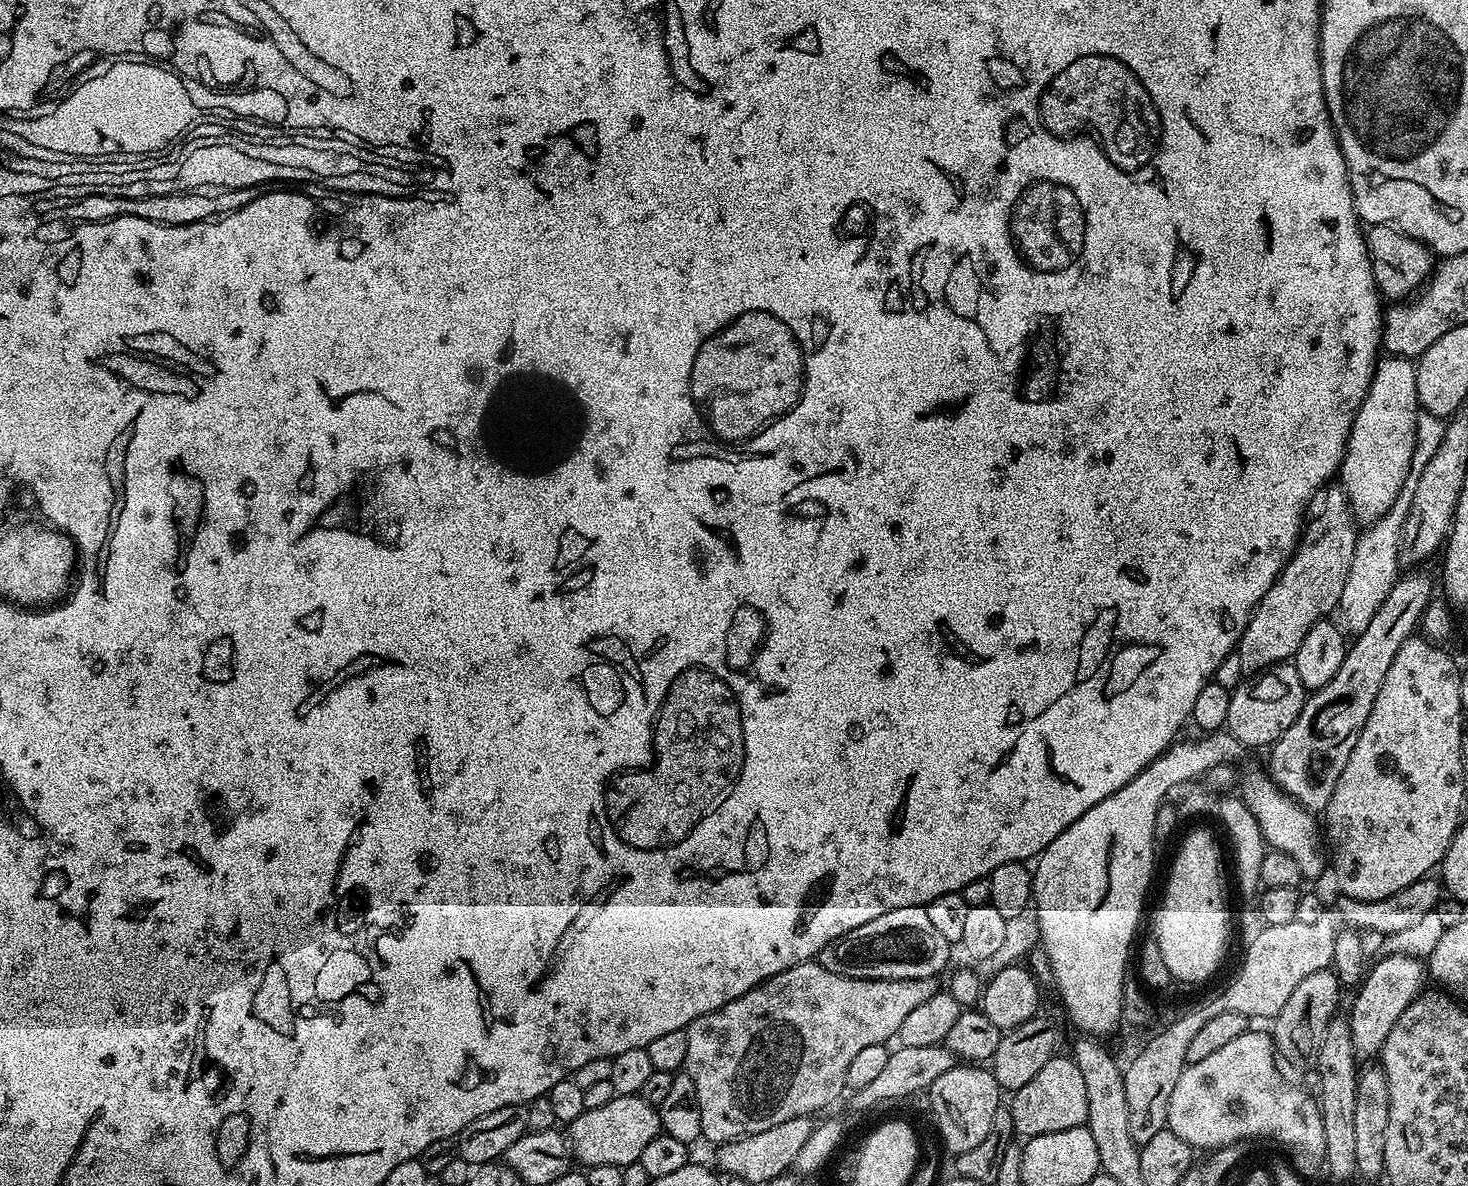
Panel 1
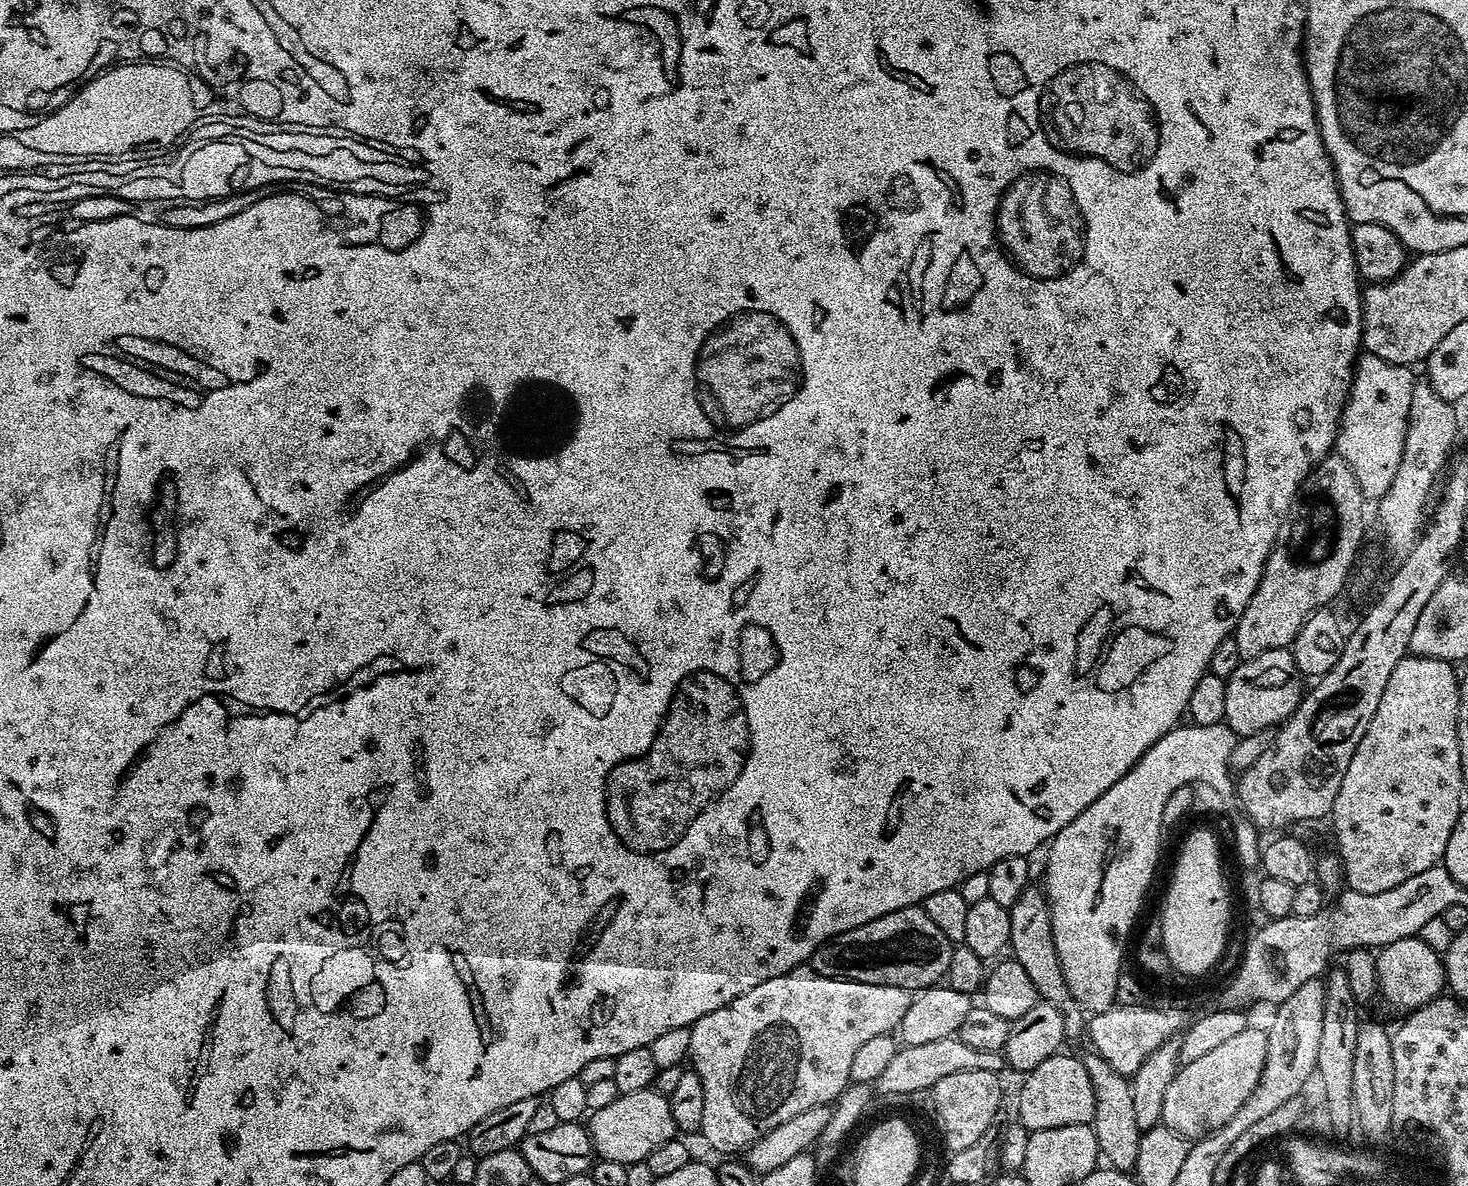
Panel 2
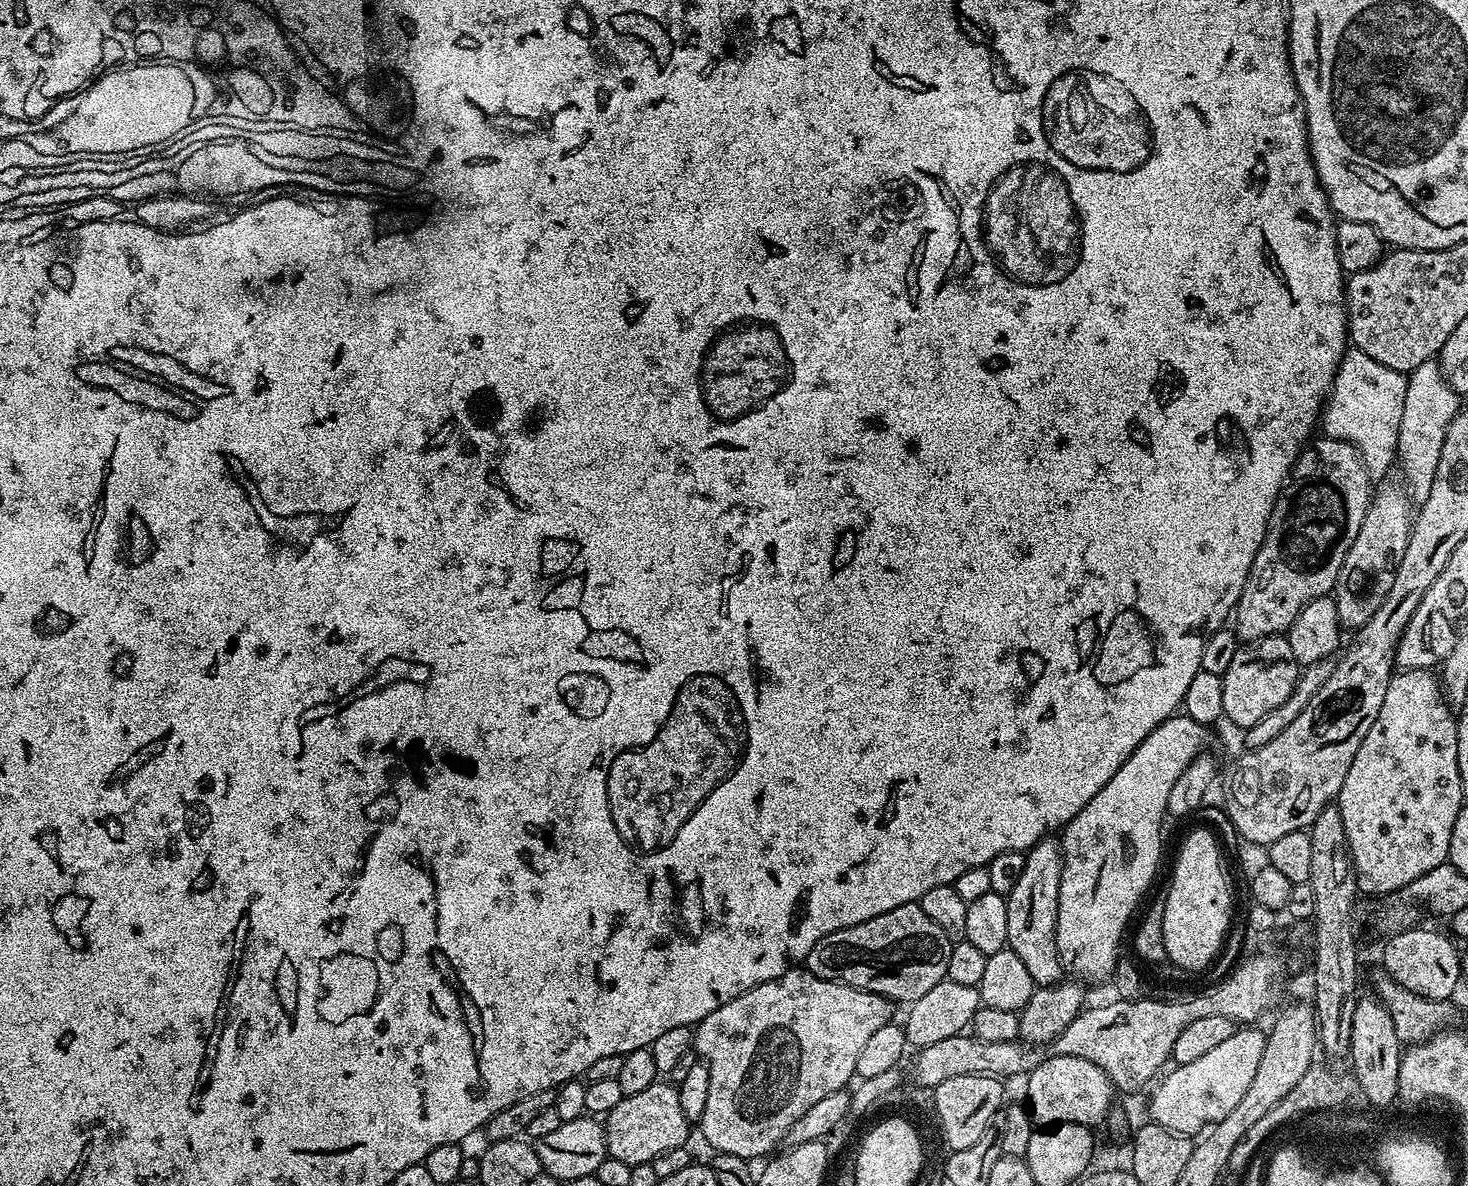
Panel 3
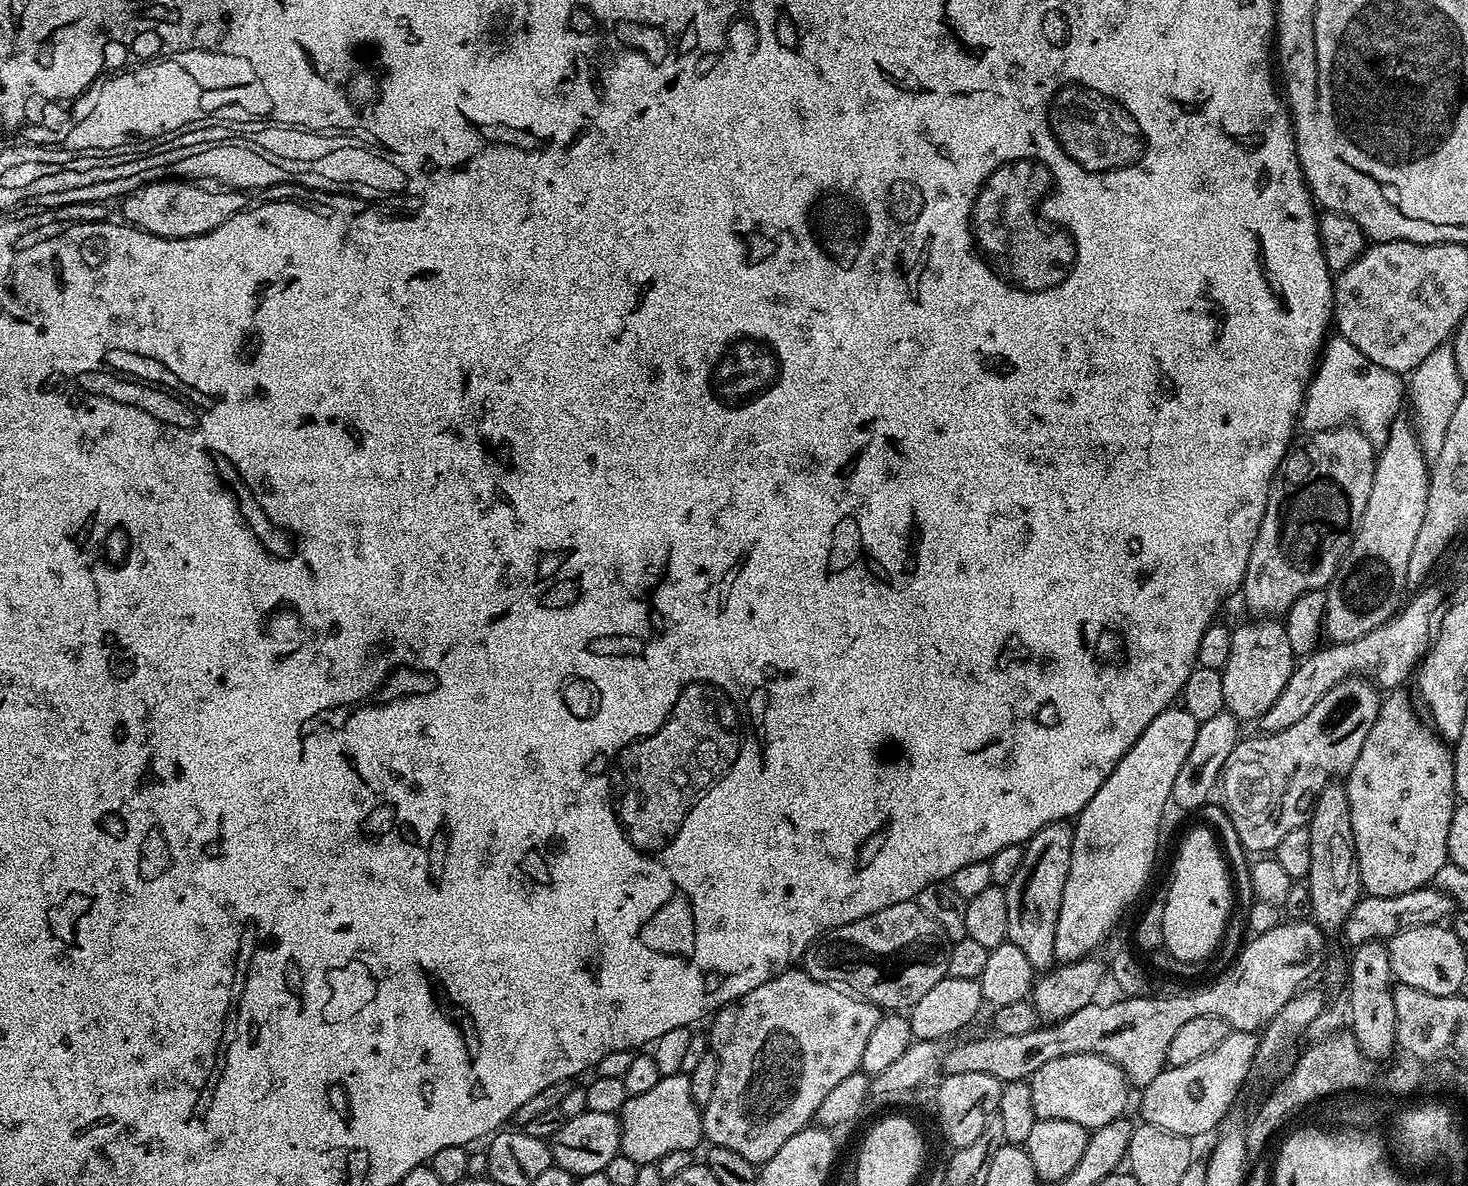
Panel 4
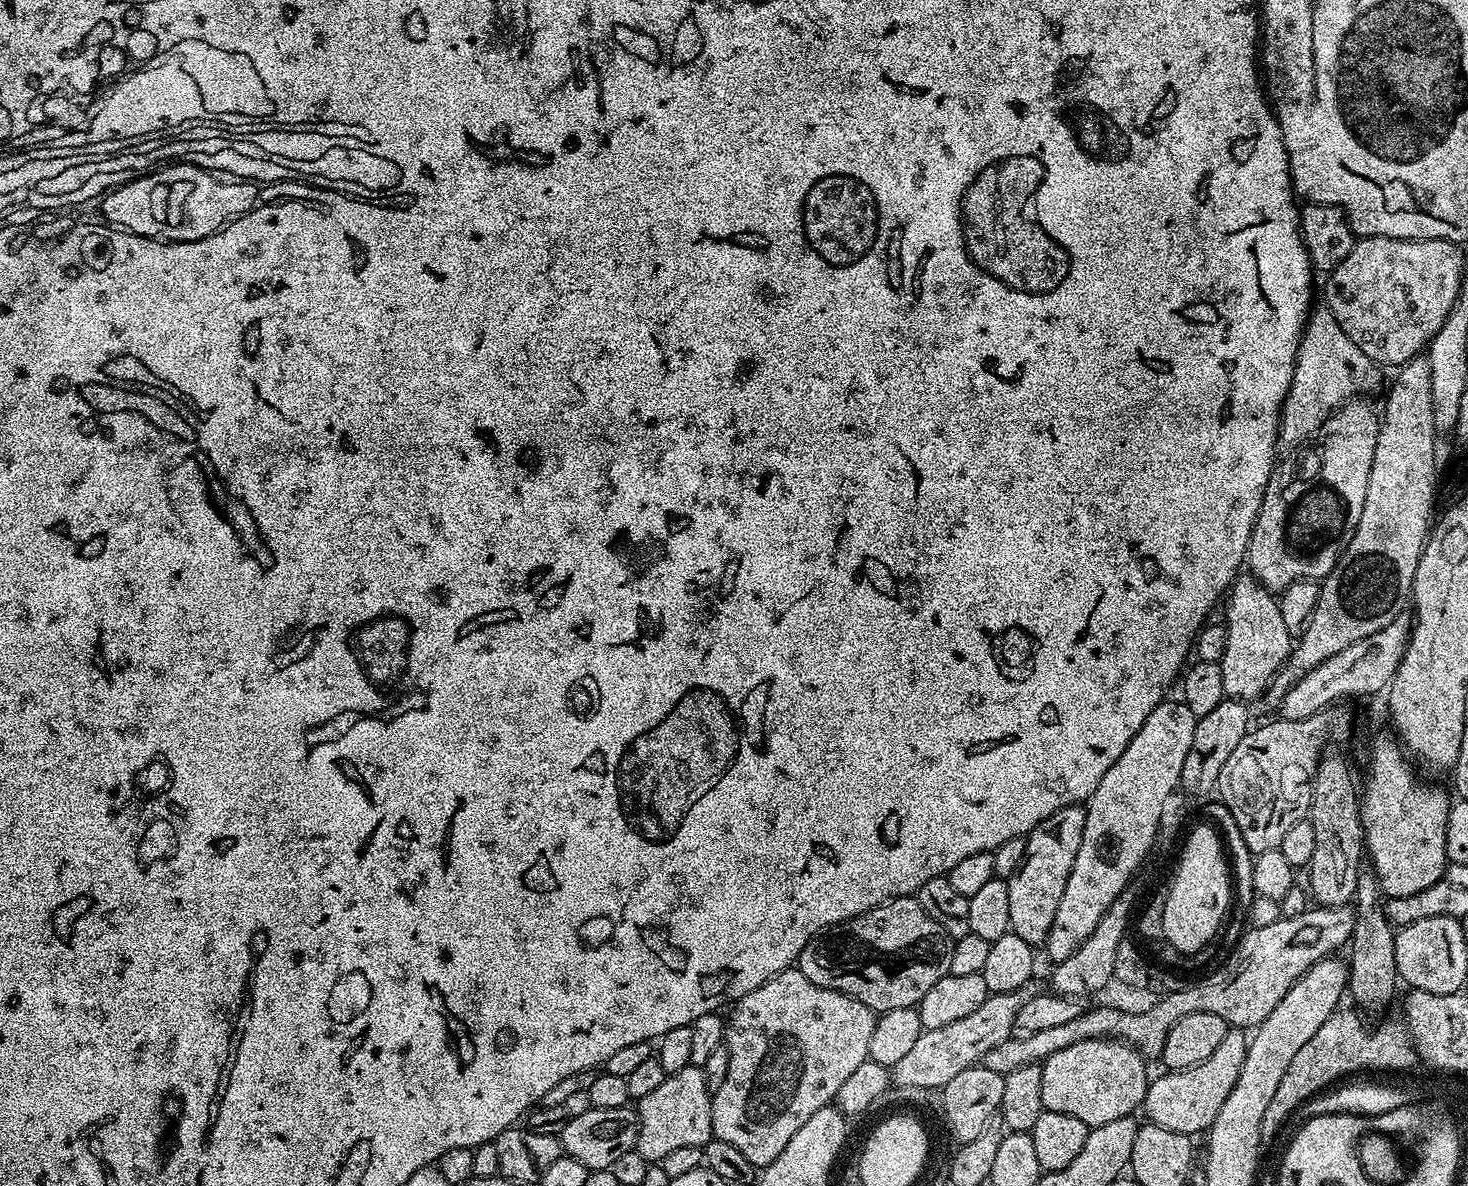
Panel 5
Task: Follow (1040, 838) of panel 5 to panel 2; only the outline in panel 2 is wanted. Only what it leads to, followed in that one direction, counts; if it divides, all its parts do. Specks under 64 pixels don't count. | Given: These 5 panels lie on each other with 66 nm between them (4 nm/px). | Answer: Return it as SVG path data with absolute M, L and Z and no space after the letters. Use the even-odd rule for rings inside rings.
M1030 886L1014 902L1010 909L1010 945L1011 959L1026 970L1030 982L1034 982L1034 990L1037 997L1043 1003L1054 1006L1058 1014L1062 1014L1064 1023L1064 1038L1070 1045L1084 1044L1086 1040L1086 1012L1080 1007L1078 1001L1068 993L1066 978L1062 974L1062 966L1058 962L1058 950L1054 946L1054 934L1052 933L1052 919L1048 909L1048 897L1044 894L1043 887Z

